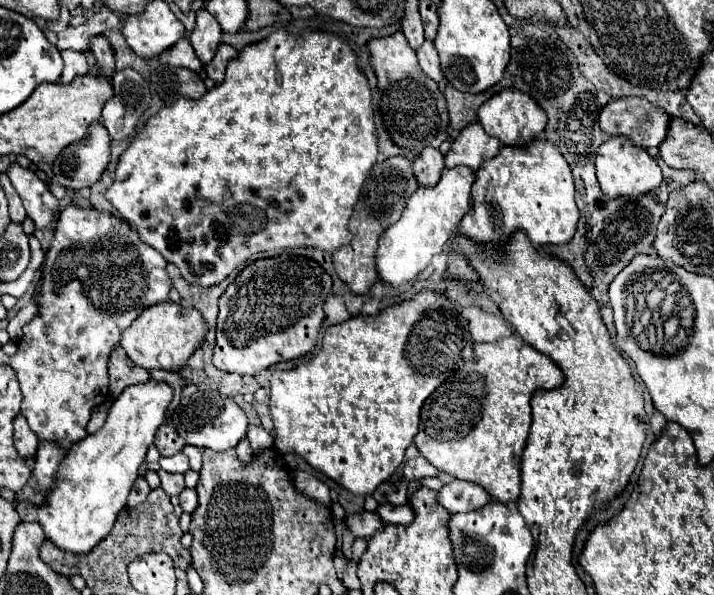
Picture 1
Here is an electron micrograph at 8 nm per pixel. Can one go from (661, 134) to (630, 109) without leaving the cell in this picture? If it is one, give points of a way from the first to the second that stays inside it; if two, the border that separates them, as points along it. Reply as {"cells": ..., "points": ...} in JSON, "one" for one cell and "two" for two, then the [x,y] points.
{"cells":"one","points":[[639,116]]}

